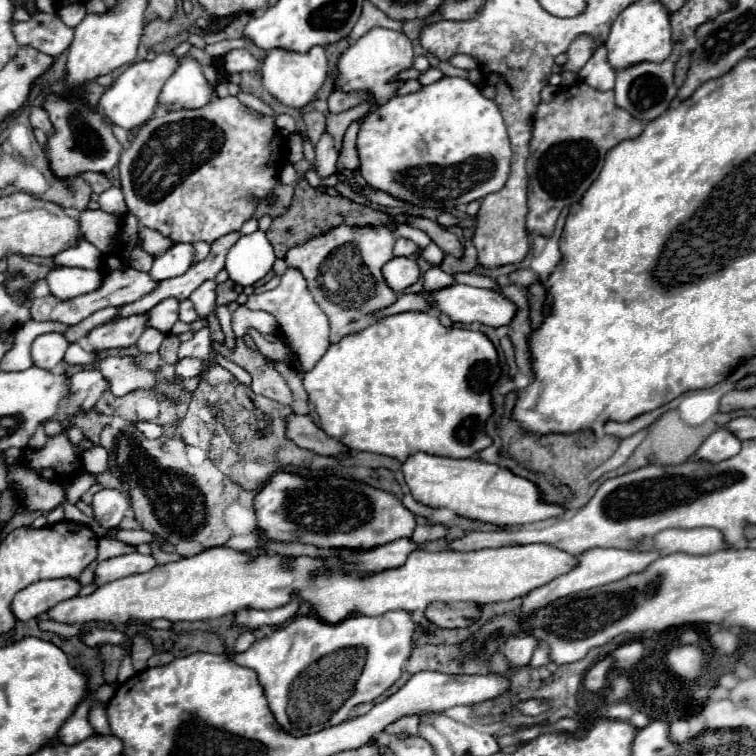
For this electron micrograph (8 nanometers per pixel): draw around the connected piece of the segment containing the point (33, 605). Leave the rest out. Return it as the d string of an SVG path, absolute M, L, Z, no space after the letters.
M72 578L40 580L40 582L26 586L24 590L20 590L14 596L10 610L16 620L38 618L40 614L48 612L58 602L68 600L78 592L80 592L80 584L78 584L78 580L72 580Z

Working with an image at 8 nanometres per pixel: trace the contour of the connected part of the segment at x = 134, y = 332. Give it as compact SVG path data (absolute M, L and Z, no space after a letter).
M134 314L126 318L114 318L106 324L96 326L88 340L94 350L110 350L110 348L126 348L138 342L142 332L146 330L146 314Z

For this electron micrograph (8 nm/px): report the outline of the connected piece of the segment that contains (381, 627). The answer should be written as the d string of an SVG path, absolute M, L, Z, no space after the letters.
M404 610L374 618L352 614L338 624L298 616L286 628L254 642L246 652L234 654L232 660L258 674L278 726L292 736L304 736L348 720L354 706L386 692L402 674L416 628L410 612Z

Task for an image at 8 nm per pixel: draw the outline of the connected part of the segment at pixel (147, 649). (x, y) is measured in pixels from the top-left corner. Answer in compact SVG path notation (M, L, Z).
M136 636L134 638L134 648L132 648L132 664L134 664L134 670L136 672L142 672L146 668L146 662L148 662L148 658L152 654L154 654L152 644L146 638Z

